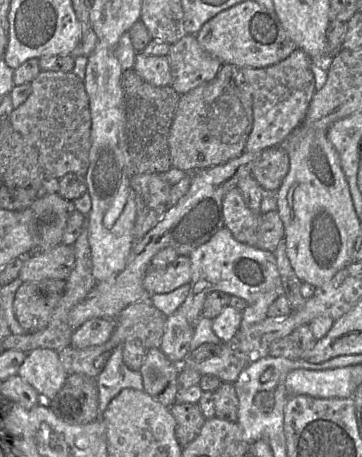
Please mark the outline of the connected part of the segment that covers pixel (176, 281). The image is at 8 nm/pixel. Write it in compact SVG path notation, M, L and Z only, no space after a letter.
M178 256L165 268L149 268L143 279L143 287L147 295L164 294L189 284L190 280L191 260L189 256Z

